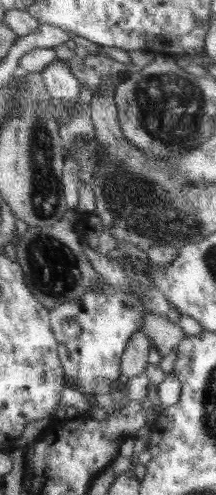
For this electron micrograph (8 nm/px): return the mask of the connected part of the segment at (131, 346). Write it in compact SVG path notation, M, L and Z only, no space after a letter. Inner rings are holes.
M136 332L130 336L126 350L121 358L121 375L131 379L144 372L148 364L148 355L152 349L148 336Z

